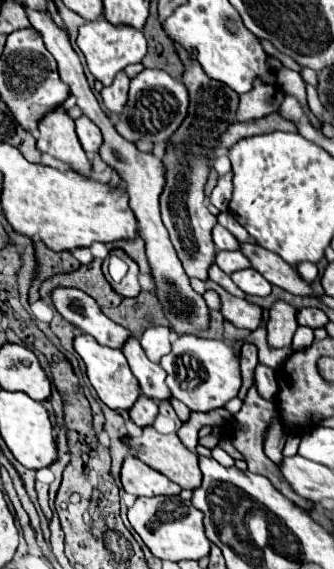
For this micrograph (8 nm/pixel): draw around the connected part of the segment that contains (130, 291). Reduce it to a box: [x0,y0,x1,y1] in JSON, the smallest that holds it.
[103,249,141,299]

